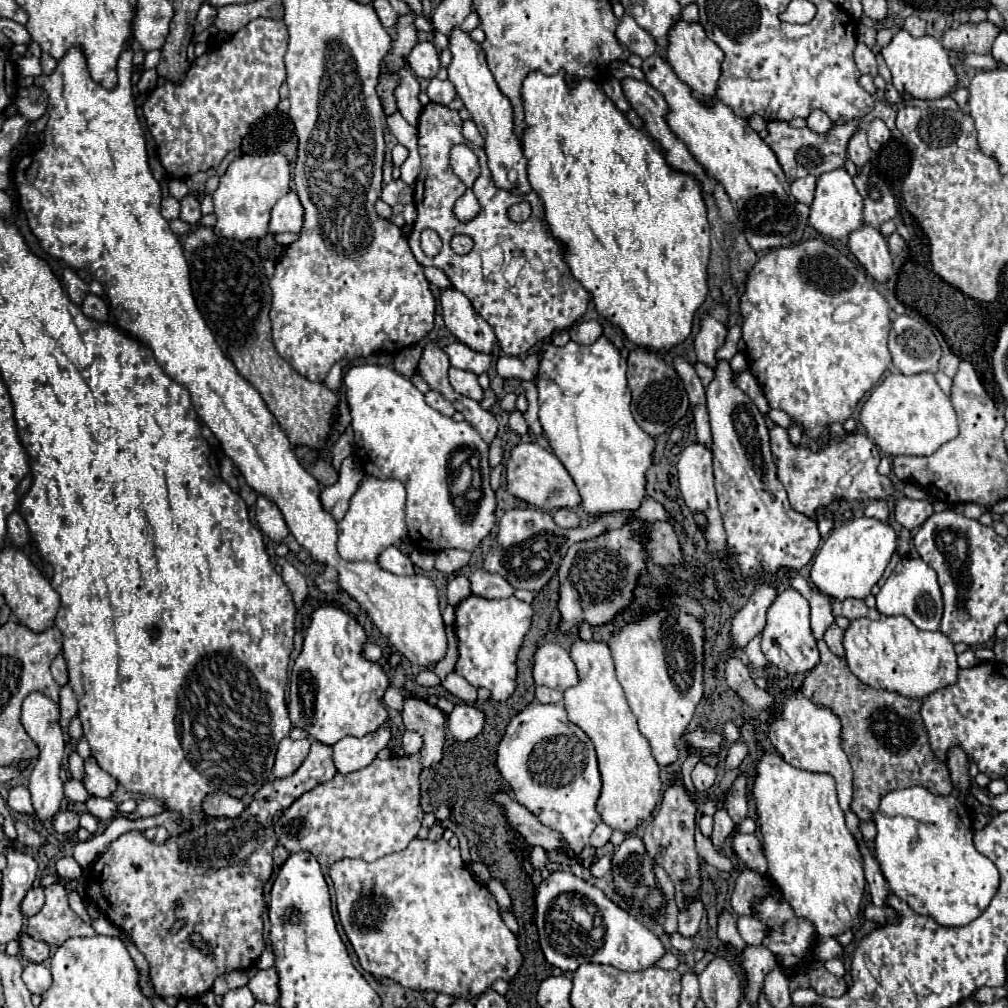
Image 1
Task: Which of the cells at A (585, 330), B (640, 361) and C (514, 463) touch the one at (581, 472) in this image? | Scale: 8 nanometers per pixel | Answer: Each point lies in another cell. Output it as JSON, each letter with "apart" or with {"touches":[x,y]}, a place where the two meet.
{"A":{"touches":[583,343]},"B":{"touches":[630,403]},"C":{"touches":[568,473]}}

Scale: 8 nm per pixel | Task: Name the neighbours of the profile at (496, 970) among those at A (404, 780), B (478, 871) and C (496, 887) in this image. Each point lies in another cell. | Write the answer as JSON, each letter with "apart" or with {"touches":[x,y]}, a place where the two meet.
{"A":{"touches":[375,859]},"B":{"touches":[475,876]},"C":{"touches":[492,896]}}

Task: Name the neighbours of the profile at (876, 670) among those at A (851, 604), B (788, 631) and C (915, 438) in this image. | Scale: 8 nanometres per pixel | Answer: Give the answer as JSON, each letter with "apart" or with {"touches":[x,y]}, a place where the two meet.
{"A":{"touches":[866,617]},"B":"apart","C":"apart"}

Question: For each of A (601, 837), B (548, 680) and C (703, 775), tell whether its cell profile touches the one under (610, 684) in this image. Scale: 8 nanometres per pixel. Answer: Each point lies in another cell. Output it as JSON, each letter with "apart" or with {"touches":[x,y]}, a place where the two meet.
{"A":{"touches":[608,825]},"B":{"touches":[576,671]},"C":"apart"}

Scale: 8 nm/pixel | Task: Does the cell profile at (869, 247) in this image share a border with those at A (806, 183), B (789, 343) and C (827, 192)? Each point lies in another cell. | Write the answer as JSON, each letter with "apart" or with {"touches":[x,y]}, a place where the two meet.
{"A":"apart","B":{"touches":[867,273]},"C":{"touches":[854,230]}}

